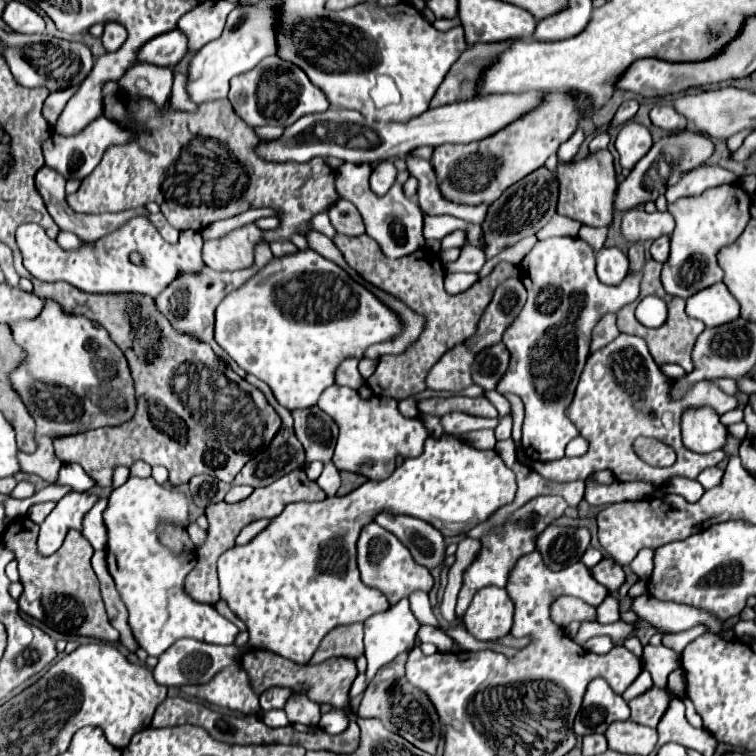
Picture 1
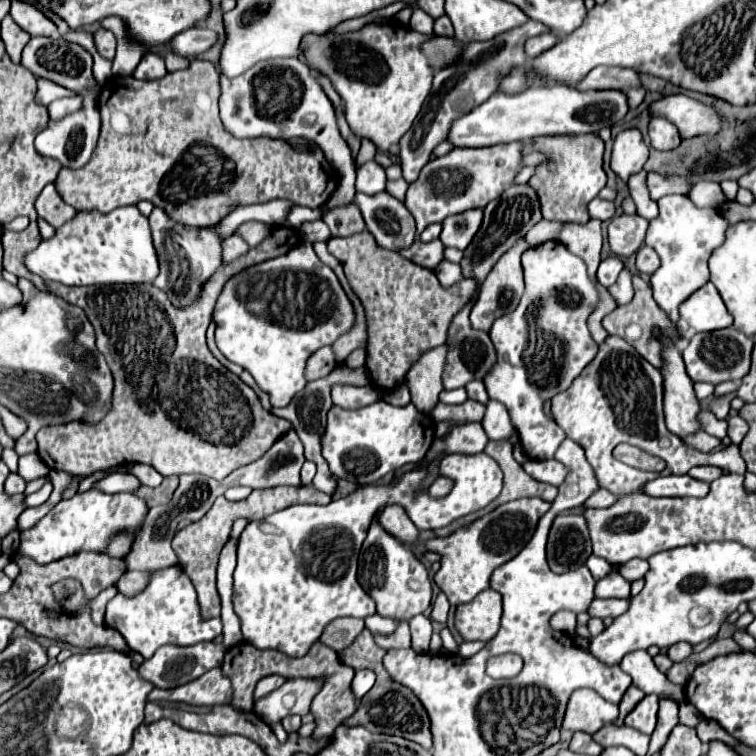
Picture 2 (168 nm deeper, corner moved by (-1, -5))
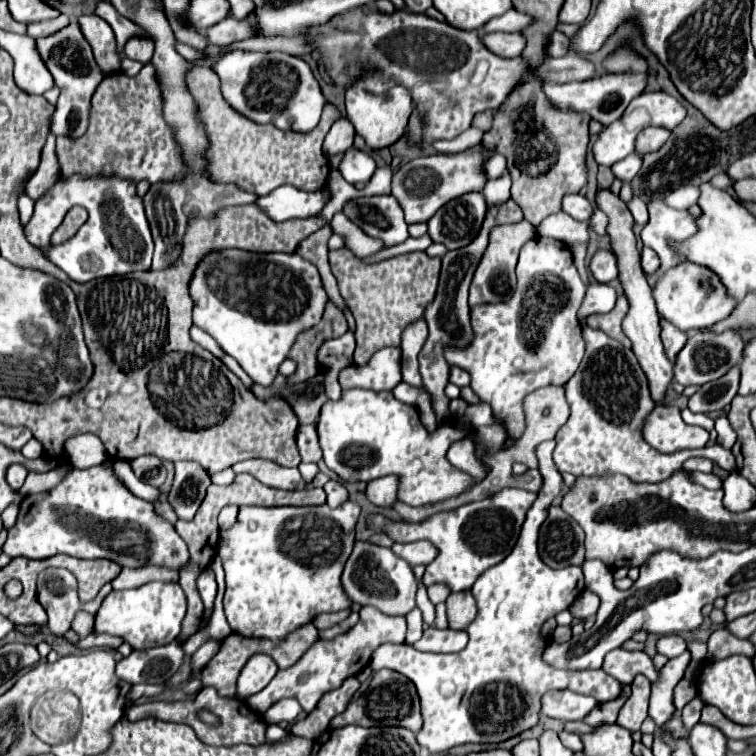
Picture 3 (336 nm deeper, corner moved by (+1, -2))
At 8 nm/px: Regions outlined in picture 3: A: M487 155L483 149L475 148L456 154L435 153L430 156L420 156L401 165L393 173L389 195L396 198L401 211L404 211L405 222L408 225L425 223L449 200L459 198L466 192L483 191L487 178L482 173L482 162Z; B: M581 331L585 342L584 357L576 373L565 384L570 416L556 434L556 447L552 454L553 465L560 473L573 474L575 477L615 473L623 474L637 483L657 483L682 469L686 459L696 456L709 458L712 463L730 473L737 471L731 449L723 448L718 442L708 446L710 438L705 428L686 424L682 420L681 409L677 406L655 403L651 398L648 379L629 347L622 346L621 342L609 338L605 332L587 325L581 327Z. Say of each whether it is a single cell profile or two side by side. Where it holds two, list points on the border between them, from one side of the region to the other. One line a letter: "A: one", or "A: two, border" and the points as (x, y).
A: one
B: two, border (656, 404), (640, 426), (640, 436), (649, 445), (662, 453), (707, 445)

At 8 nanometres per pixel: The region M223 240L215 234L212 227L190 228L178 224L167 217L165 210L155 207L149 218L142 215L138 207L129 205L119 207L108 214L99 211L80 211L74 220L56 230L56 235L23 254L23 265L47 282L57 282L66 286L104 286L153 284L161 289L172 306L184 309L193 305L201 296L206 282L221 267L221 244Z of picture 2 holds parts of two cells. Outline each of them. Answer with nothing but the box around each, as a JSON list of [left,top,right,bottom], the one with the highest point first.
[[23,207,160,286],[149,206,223,309]]

